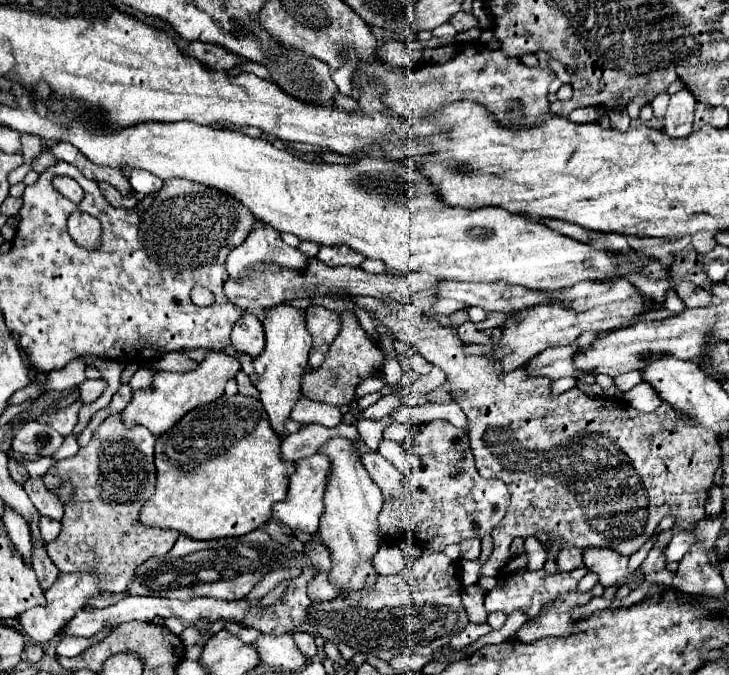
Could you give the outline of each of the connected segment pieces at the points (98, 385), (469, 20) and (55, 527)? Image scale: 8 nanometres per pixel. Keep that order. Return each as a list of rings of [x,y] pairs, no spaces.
[[[98,379],[98,381],[84,381],[80,385],[80,399],[84,403],[92,403],[104,393],[104,389],[106,389],[106,381],[102,381],[102,379]]]
[[[460,11],[460,13],[456,13],[456,17],[452,17],[450,23],[452,23],[452,27],[456,27],[458,33],[464,33],[464,31],[474,29],[474,27],[478,25],[478,19],[476,19],[472,13]]]
[[[40,517],[40,535],[46,543],[56,539],[58,533],[60,533],[60,521],[50,519],[50,517]]]

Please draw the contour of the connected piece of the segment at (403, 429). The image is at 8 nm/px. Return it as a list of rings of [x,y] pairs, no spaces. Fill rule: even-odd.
[[[392,423],[392,425],[386,427],[384,433],[382,433],[384,439],[396,441],[396,443],[402,443],[408,435],[410,435],[410,427],[406,427],[406,425],[402,425],[402,423]]]

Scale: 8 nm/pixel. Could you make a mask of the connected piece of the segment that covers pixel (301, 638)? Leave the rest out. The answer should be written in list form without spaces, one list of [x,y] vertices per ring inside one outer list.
[[[294,633],[292,637],[294,637],[298,649],[300,649],[308,659],[314,659],[314,655],[316,655],[316,643],[314,643],[314,637],[308,635],[308,633]]]

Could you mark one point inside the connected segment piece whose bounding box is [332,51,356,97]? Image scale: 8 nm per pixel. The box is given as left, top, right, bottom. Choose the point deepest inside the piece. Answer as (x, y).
(342, 76)

